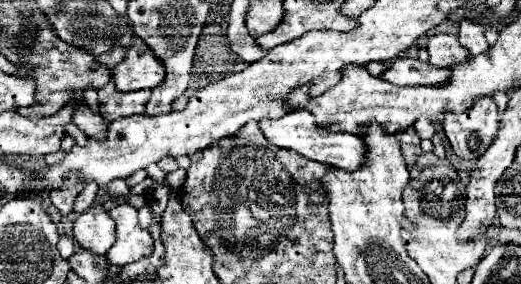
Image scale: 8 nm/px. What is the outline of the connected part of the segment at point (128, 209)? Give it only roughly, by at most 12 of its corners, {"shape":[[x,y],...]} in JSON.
{"shape":[[121,203],[109,211],[117,239],[111,265],[129,265],[153,253],[153,237],[137,225],[137,209]]}

